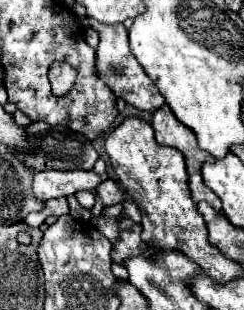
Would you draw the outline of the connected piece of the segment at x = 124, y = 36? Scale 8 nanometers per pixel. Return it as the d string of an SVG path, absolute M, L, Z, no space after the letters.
M90 17L90 27L100 35L100 45L96 49L96 73L98 77L110 87L110 91L124 99L128 105L140 109L140 111L156 111L164 105L164 99L158 91L158 87L154 87L154 81L146 75L146 71L142 71L142 65L134 59L130 47L128 47L128 31L122 23L118 25L106 25L106 23L98 23L96 19Z

